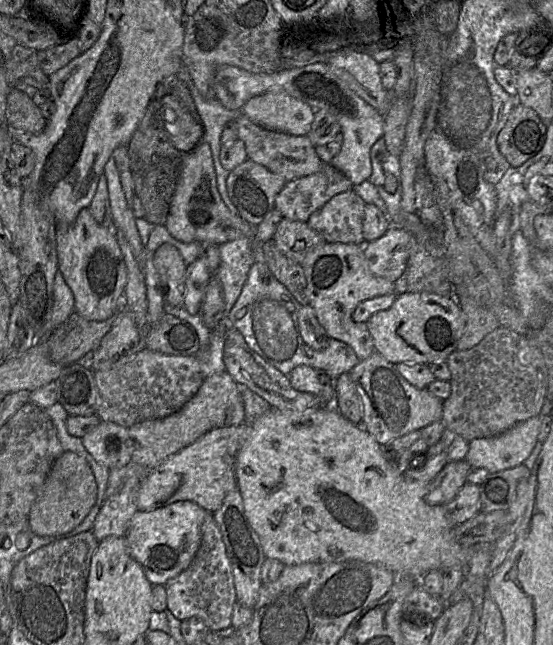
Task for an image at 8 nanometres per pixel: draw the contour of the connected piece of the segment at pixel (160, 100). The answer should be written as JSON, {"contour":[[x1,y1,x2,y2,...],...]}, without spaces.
{"contour":[[183,66,176,77,167,77,158,84,127,145,134,193,142,202,145,218,153,225,165,225,182,164,203,140,205,133,188,80,190,76]]}

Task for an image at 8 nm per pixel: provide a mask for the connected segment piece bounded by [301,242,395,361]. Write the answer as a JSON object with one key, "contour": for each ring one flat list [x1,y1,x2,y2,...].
{"contour":[[324,242,309,250,301,263,307,284,309,305,315,311,319,324,324,328,330,339,336,339,349,345,360,361,367,359,375,352,374,342,366,322,358,323,352,319,355,308,365,300,395,292,394,282,371,273,365,259,363,246]]}

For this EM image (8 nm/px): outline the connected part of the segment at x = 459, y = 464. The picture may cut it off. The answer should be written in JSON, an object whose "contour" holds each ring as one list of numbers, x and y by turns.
{"contour":[[465,459,448,462,431,481,425,501,429,505,446,505,451,502,467,483,471,469,472,466]]}

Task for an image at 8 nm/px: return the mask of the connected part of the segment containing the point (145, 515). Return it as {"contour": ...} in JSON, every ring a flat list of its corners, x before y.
{"contour":[[184,500,150,511,137,511,134,514,124,534,126,547,130,556,142,566,152,585,164,585,189,567,200,546,201,528,207,513,208,511,195,502]]}

